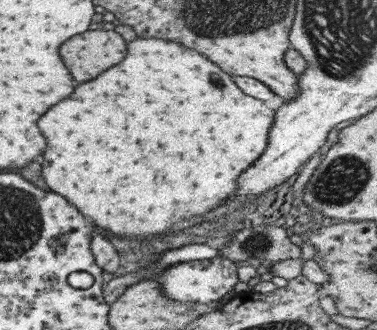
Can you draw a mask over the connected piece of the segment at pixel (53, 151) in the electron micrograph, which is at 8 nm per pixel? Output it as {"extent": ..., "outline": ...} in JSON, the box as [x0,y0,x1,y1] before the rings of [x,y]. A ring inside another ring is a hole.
{"extent":[37,39,275,241],"outline":[[[135,39],[135,41],[127,43],[127,55],[121,63],[103,71],[99,77],[91,79],[89,83],[81,83],[79,87],[75,87],[67,99],[53,105],[37,121],[41,135],[47,137],[47,147],[43,153],[43,169],[41,169],[41,177],[45,177],[43,179],[45,185],[49,191],[65,197],[65,201],[69,201],[83,217],[87,217],[97,227],[97,230],[104,234],[109,231],[109,233],[123,237],[123,239],[129,239],[129,241],[151,241],[151,239],[157,239],[161,235],[173,233],[175,223],[205,217],[213,207],[217,207],[225,199],[233,197],[229,193],[235,193],[237,177],[249,165],[253,165],[253,161],[263,153],[263,149],[267,145],[269,127],[273,123],[275,110],[272,110],[261,100],[245,95],[233,83],[232,76],[221,73],[221,69],[217,69],[213,63],[205,61],[205,57],[201,57],[199,53],[182,46],[177,45],[175,41],[171,43],[165,39],[163,41],[161,39]]]}

